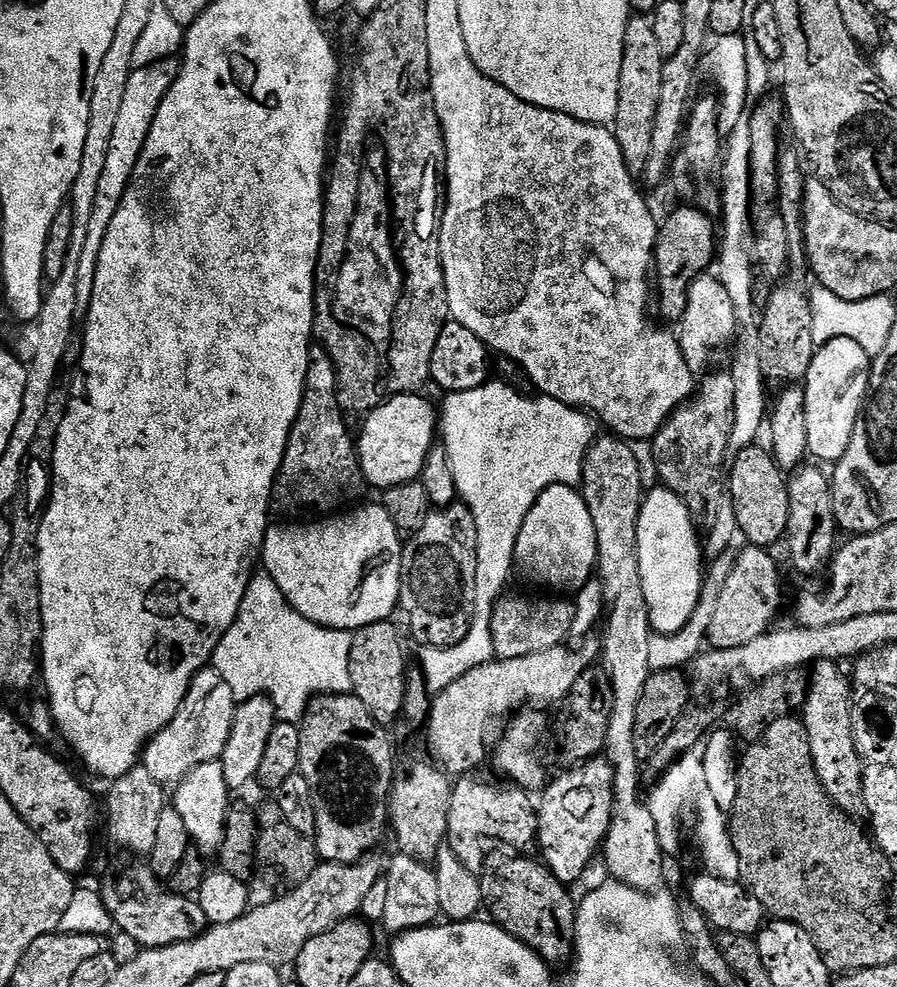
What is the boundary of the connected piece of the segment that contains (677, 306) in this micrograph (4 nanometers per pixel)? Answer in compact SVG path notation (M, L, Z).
M679 206L659 225L656 233L654 288L660 292L660 312L668 320L683 321L688 309L688 289L692 282L705 275L717 254L718 232L712 229L713 217L691 206Z

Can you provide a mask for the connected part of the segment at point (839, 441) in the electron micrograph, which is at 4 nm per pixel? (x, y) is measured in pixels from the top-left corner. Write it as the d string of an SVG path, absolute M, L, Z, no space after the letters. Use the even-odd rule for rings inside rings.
M836 338L829 344L817 347L816 357L803 381L806 402L806 434L808 450L820 460L835 462L846 454L850 434L854 434L856 421L868 399L868 380L872 377L873 357L850 338Z

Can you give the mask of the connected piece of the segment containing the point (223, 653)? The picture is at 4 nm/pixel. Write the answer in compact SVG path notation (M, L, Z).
M260 570L246 586L238 618L218 642L211 667L234 690L237 702L267 696L276 707L277 721L299 725L313 696L352 692L348 665L351 649L349 633L333 632L302 617L286 602L274 578Z

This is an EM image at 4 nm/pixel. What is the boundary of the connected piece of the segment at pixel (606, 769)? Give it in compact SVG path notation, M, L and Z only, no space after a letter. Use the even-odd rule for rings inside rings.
M593 758L585 760L583 764L569 767L568 772L562 773L553 783L552 781L543 789L542 800L538 802L537 820L539 830L537 843L544 856L543 861L563 884L575 885L575 880L584 876L588 863L597 859L605 838L608 837L610 822L612 821L612 803L614 803L614 770L611 759Z

